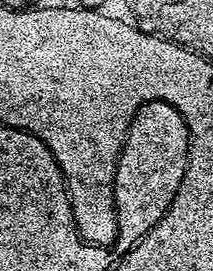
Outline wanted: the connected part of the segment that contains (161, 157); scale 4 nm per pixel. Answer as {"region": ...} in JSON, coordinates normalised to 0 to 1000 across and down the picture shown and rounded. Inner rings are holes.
{"region":[[[681,376],[610,458],[563,594],[676,598],[676,631],[638,672],[638,808],[573,834],[577,860],[587,849],[620,886],[653,886],[761,812],[826,716],[826,686],[854,679],[883,601],[883,476],[854,428],[775,376]]]}

